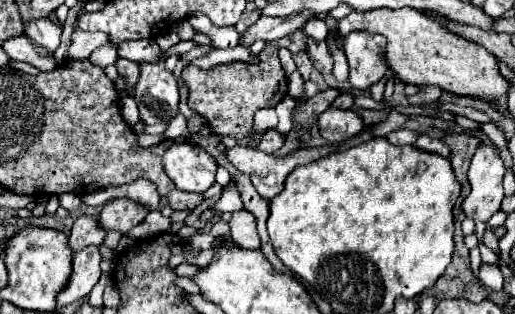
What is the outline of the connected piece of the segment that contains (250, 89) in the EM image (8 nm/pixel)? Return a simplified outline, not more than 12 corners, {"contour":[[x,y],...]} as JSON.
{"contour":[[277,48],[259,64],[189,64],[187,104],[217,136],[245,138],[287,96]]}

